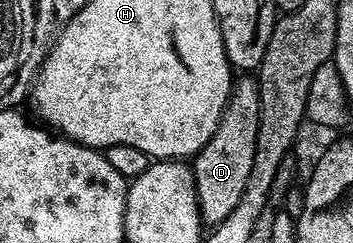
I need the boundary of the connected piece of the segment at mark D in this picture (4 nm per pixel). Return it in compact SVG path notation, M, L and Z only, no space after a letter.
M253 77L237 79L221 125L200 153L193 155L194 183L198 189L198 207L202 221L219 224L232 212L244 196L254 159L258 157L258 136L262 124L262 97Z

